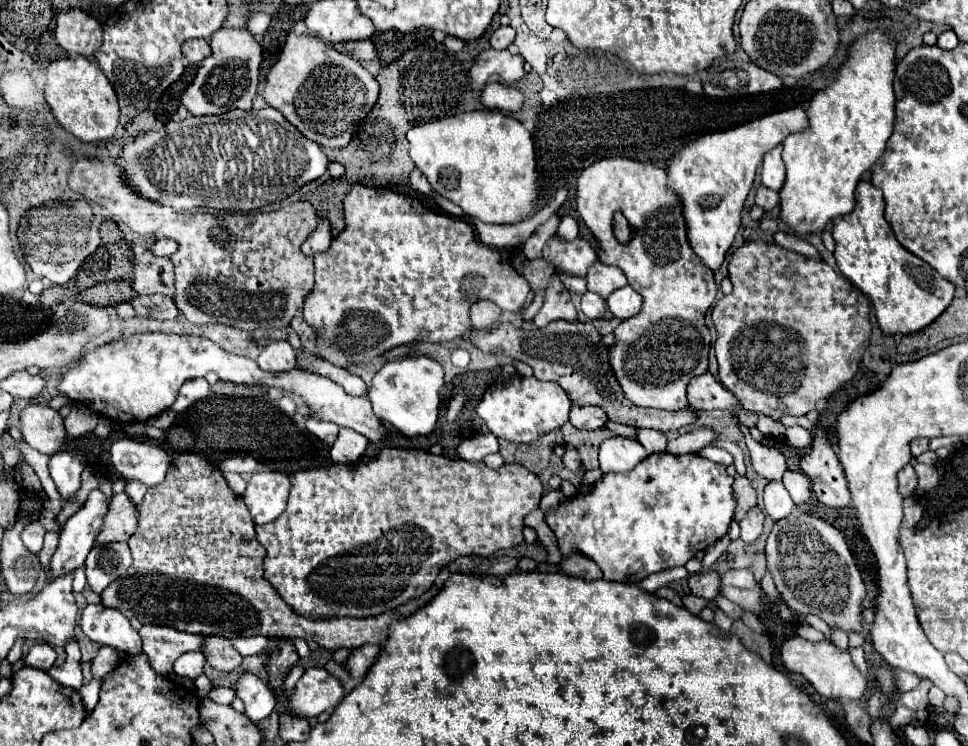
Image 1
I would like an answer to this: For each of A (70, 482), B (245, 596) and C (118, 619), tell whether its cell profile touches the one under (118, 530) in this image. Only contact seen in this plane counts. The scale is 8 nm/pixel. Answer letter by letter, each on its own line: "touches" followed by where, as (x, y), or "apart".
A: apart
B: touches (136, 524)
C: apart

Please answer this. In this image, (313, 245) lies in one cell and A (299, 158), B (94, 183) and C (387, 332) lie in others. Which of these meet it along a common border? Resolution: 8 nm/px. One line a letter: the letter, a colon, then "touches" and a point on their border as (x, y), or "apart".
A: apart
B: touches (305, 239)
C: touches (325, 249)

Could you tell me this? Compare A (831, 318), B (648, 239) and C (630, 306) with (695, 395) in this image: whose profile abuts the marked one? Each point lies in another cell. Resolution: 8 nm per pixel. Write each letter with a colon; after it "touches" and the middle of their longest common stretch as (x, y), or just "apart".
A: touches (732, 392)
B: touches (688, 384)
C: apart

